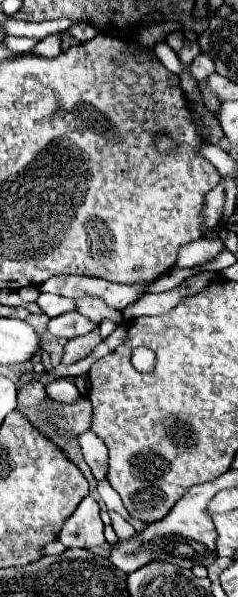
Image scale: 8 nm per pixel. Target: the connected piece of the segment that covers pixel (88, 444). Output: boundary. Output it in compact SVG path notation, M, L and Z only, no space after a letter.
M88 430L88 432L80 434L80 446L82 446L84 460L92 468L94 478L98 482L106 480L106 474L108 474L108 450L106 450L104 442L100 442L100 438L96 438L96 434L92 434Z

